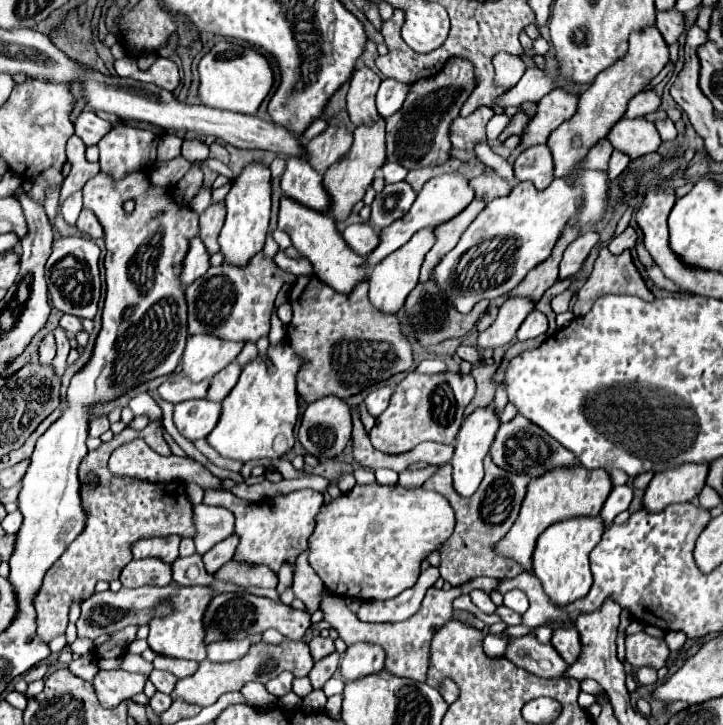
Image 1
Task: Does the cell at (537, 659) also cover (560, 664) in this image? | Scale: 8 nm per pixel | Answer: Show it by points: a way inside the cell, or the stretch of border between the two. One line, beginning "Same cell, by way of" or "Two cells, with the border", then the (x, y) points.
Same cell, by way of (547, 655)

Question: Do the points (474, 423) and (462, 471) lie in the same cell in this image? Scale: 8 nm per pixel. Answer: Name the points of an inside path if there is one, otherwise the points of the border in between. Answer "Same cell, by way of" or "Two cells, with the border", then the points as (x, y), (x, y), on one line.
Same cell, by way of (470, 448)

